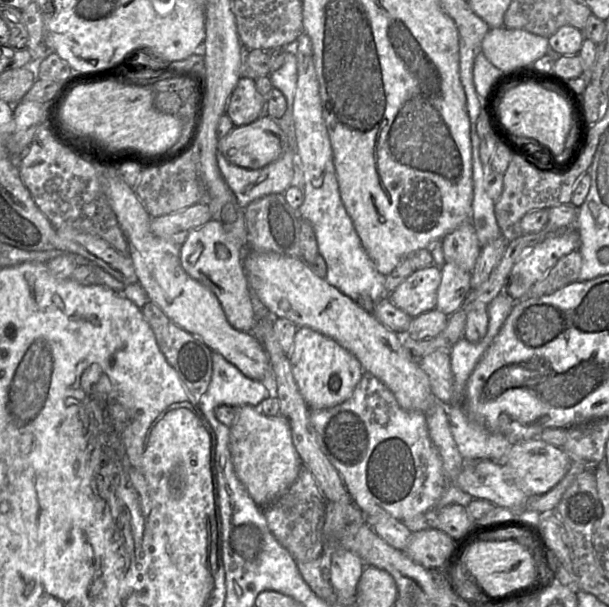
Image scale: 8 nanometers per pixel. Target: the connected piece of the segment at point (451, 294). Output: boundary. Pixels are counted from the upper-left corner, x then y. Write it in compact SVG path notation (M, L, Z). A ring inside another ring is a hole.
M445 262L441 267L436 309L450 317L460 309L471 292L471 272Z

